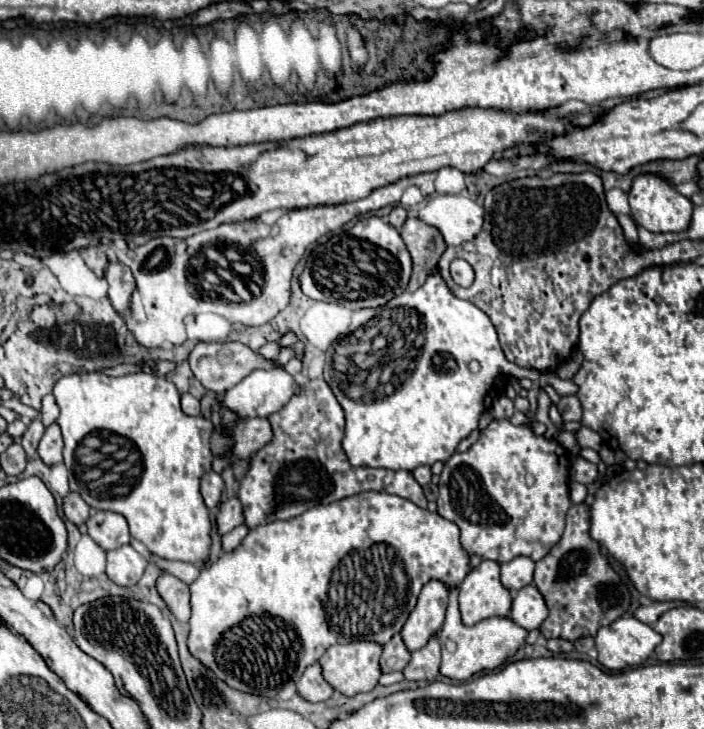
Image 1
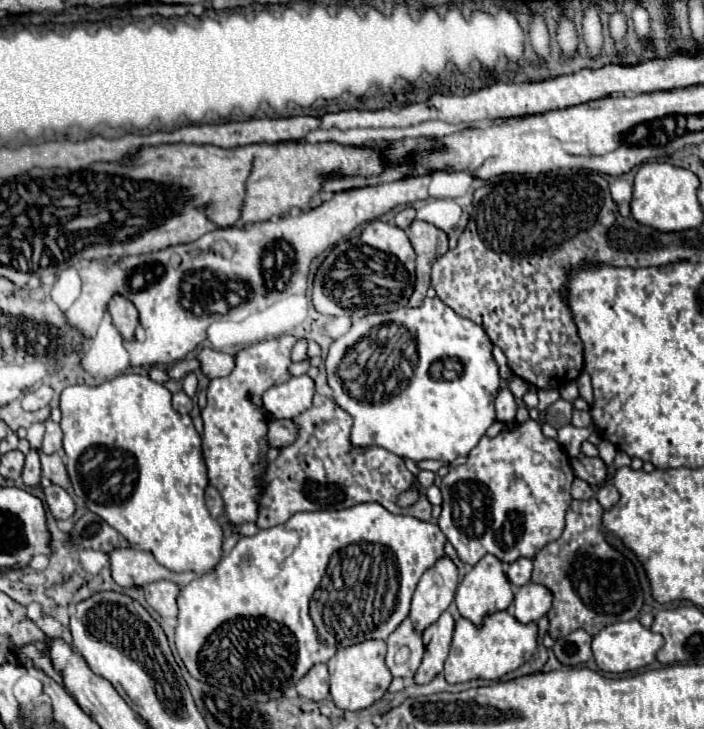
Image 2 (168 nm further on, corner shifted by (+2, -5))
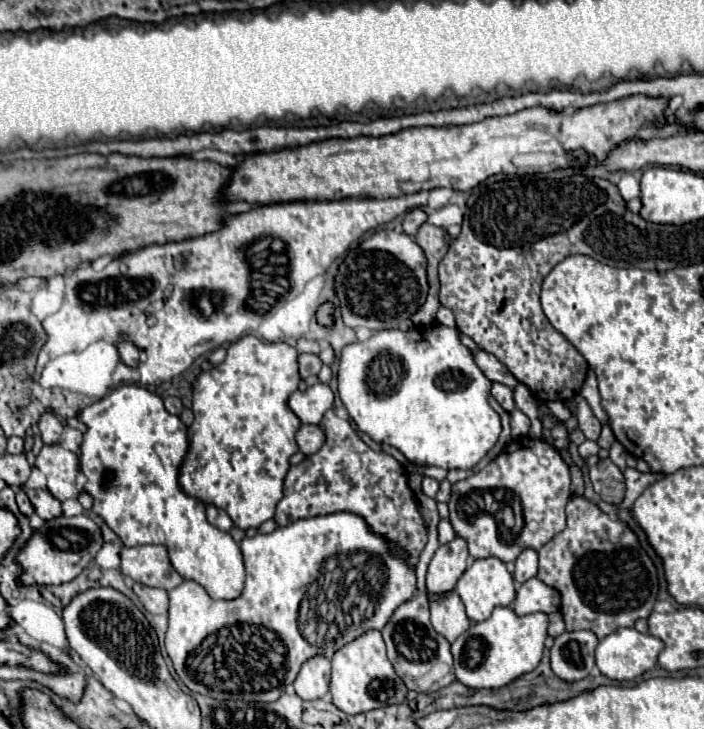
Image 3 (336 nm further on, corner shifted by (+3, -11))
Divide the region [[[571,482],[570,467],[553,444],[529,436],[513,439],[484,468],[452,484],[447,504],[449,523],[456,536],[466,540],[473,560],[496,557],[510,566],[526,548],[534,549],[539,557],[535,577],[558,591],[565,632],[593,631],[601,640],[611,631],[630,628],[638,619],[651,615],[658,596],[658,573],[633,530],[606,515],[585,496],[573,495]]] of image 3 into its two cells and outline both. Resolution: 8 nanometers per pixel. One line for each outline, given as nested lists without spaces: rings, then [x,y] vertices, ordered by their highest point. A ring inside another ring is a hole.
[[[529,436],[513,439],[484,468],[452,484],[447,504],[449,523],[456,536],[466,540],[471,559],[496,557],[510,566],[526,548],[538,552],[552,537],[564,531],[567,524],[565,507],[573,496],[571,482],[570,467],[553,444]]]
[[[573,495],[565,507],[567,524],[564,531],[552,537],[537,552],[538,572],[535,577],[553,587],[561,597],[559,613],[565,623],[565,632],[593,631],[598,640],[618,628],[630,628],[638,619],[647,618],[654,611],[658,596],[658,573],[654,562],[642,550],[637,535],[624,522],[606,515],[598,505],[585,496]]]

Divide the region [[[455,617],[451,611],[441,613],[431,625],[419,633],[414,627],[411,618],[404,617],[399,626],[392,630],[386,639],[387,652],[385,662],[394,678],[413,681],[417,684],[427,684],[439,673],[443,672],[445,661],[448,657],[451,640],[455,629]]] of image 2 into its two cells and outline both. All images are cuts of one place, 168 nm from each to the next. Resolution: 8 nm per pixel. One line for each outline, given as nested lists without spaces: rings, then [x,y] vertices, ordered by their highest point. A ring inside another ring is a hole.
[[[446,610],[423,631],[424,656],[413,682],[427,684],[443,672],[453,640],[455,622],[453,613]]]
[[[404,617],[386,639],[385,662],[394,678],[413,681],[424,656],[422,633],[414,627],[411,618]]]

